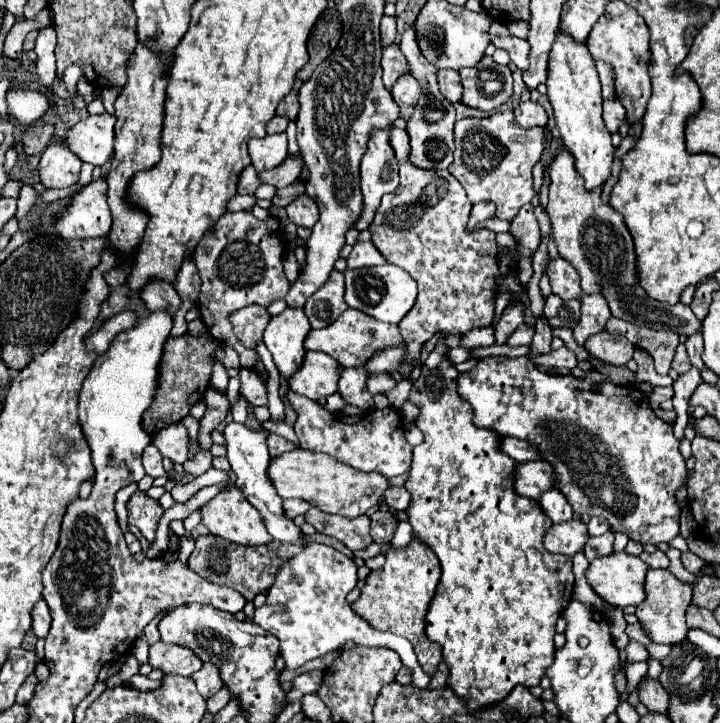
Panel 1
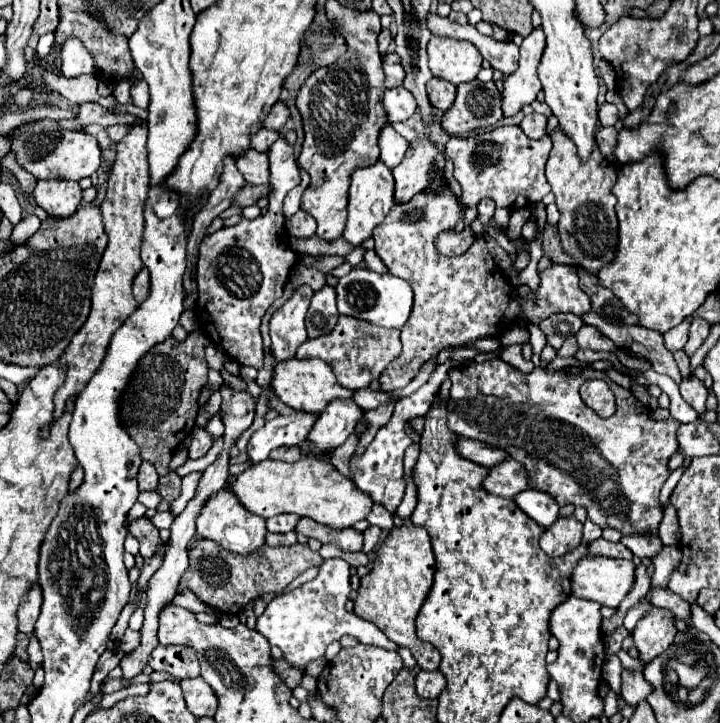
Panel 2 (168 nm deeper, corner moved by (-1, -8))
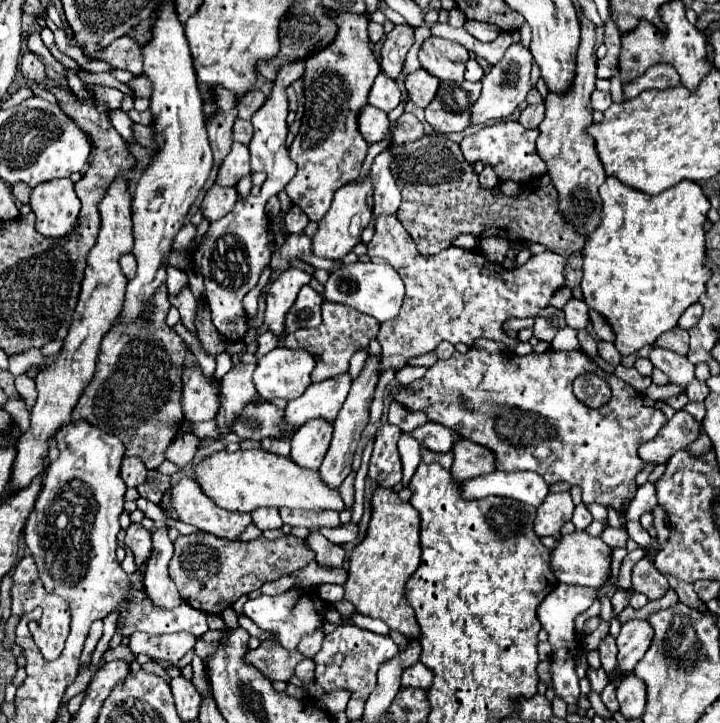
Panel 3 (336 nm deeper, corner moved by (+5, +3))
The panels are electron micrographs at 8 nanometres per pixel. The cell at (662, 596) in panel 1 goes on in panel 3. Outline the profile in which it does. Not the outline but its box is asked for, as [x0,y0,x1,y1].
[617,621,653,677]

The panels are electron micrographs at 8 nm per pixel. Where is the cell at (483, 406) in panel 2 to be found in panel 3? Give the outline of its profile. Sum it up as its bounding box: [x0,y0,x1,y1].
[389,347,667,509]

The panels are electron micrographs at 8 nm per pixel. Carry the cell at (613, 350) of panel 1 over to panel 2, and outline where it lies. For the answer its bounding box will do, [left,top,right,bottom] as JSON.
[577,326,617,354]

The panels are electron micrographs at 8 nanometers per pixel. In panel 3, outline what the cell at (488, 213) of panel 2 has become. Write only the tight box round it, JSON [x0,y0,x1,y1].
[479,167,499,187]

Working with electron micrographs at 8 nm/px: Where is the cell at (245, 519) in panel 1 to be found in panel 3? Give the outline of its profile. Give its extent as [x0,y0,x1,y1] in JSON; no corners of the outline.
[171,477,251,539]

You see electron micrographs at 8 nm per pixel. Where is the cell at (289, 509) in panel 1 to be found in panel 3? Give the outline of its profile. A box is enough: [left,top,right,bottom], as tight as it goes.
[251,509,283,531]

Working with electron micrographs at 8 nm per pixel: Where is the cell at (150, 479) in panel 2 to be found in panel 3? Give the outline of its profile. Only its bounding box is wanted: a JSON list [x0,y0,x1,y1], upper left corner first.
[119,457,147,487]

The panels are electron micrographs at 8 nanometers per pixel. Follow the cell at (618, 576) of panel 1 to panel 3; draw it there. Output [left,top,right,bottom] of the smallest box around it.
[551,531,611,587]

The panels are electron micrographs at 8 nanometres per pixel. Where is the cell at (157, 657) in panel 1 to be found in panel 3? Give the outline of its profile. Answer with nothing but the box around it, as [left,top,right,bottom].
[129,631,197,665]

